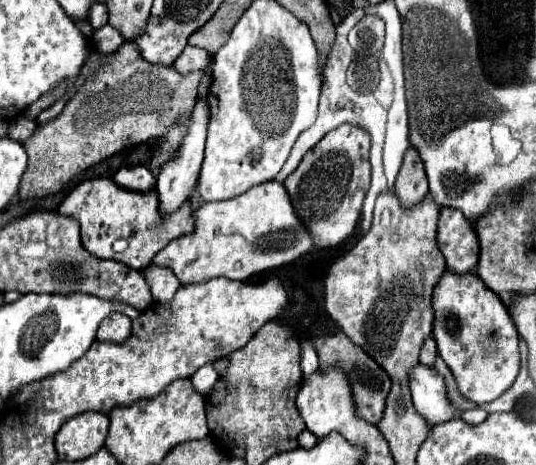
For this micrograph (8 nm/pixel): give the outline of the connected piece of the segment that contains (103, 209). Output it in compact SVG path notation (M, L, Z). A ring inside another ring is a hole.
M89 179L79 183L59 205L59 215L73 217L81 225L81 243L83 247L99 257L99 259L113 259L137 271L145 269L157 251L161 251L171 239L191 233L193 231L193 209L191 203L173 213L171 217L161 217L157 213L157 193L129 193L121 189L115 181L103 179ZM129 239L129 247L123 253L113 251L113 241Z

